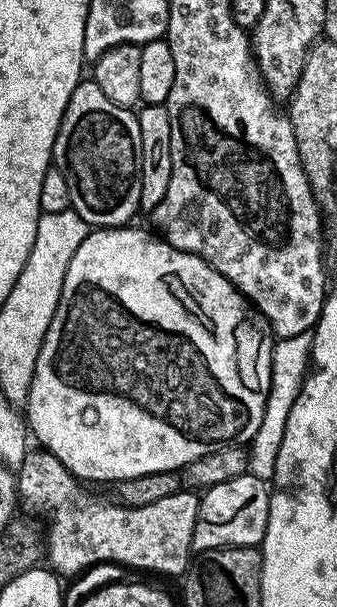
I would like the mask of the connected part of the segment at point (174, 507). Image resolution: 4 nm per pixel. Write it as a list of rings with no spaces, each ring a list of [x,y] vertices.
[[[46,449],[28,450],[25,461],[17,469],[17,495],[21,500],[22,506],[24,503],[32,511],[32,513],[30,512],[32,516],[40,515],[40,517],[35,517],[38,517],[40,520],[47,519],[47,527],[45,523],[45,559],[49,564],[50,570],[54,571],[56,575],[60,577],[75,575],[78,571],[83,571],[86,567],[93,566],[94,563],[124,563],[127,567],[140,567],[143,571],[160,571],[163,575],[176,575],[176,577],[182,576],[186,572],[193,558],[191,538],[193,537],[193,529],[197,521],[197,513],[199,512],[200,496],[194,490],[188,489],[189,491],[187,491],[187,489],[180,489],[177,493],[173,493],[169,497],[161,497],[161,501],[153,501],[153,505],[122,507],[117,502],[108,501],[106,503],[105,500],[98,499],[95,495],[90,495],[83,487],[86,486],[80,480],[76,479],[74,475],[71,475],[69,469],[65,469],[65,465],[61,461],[57,461],[57,457],[53,457],[53,453]]]

